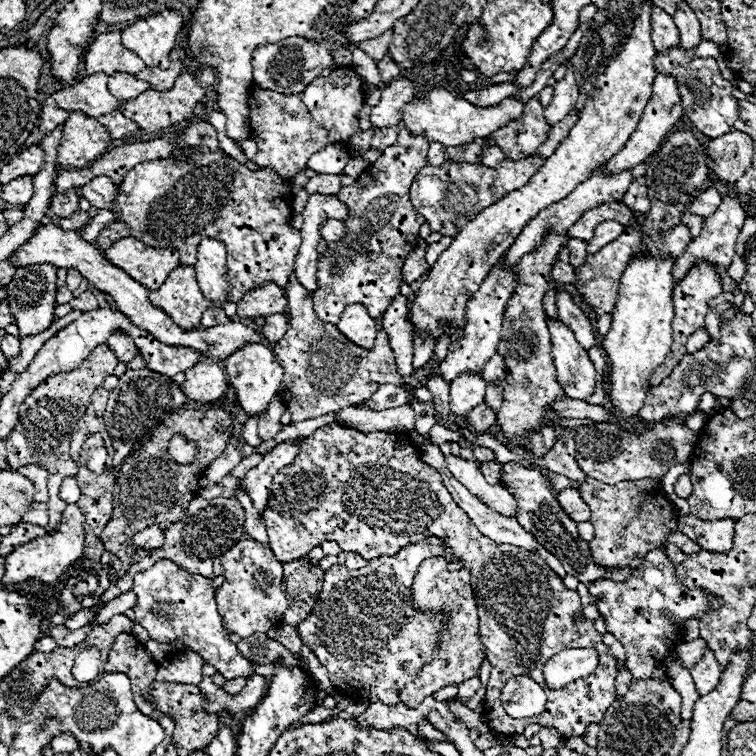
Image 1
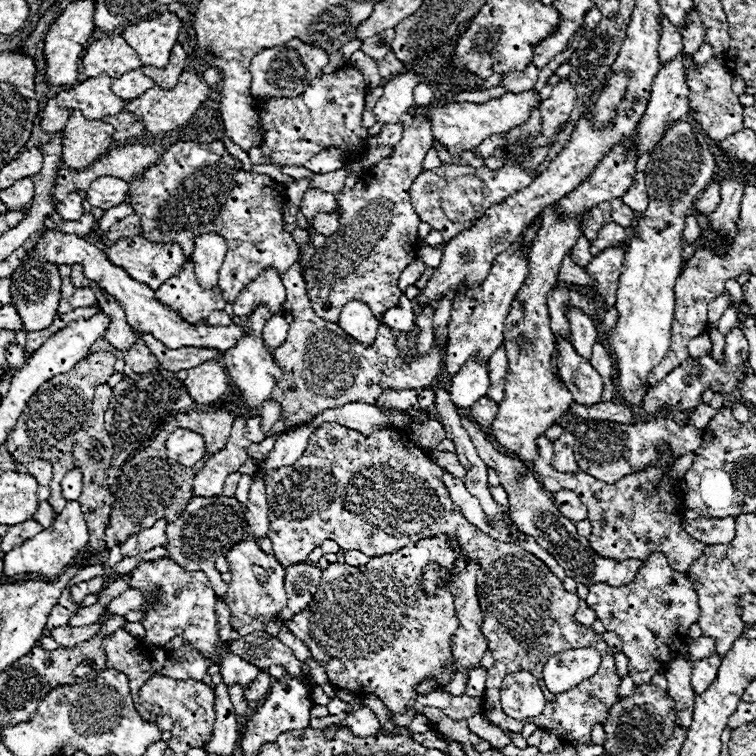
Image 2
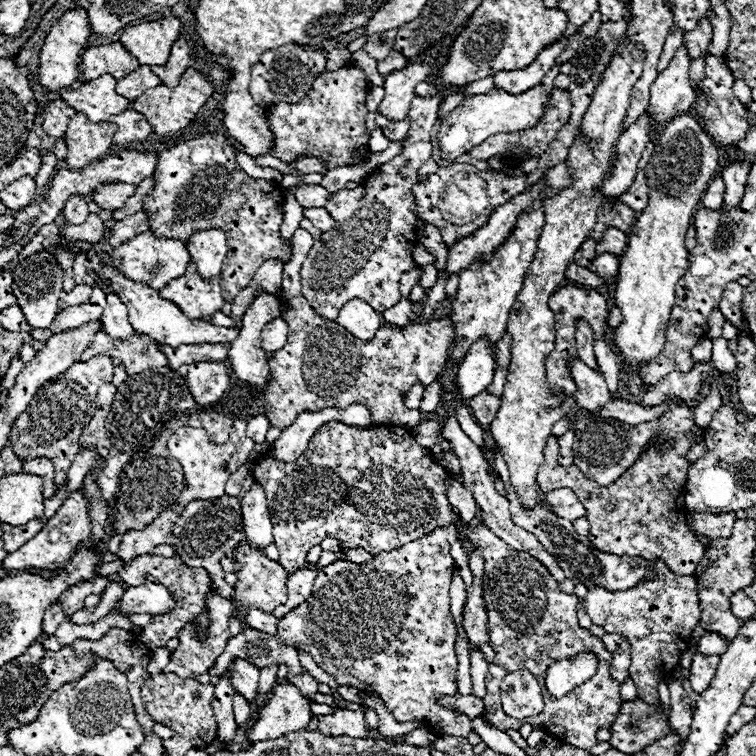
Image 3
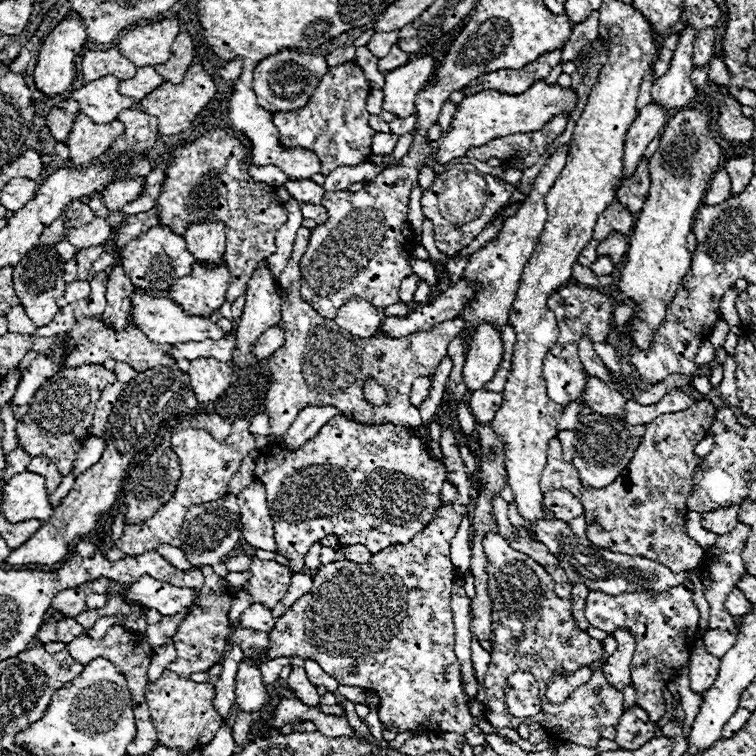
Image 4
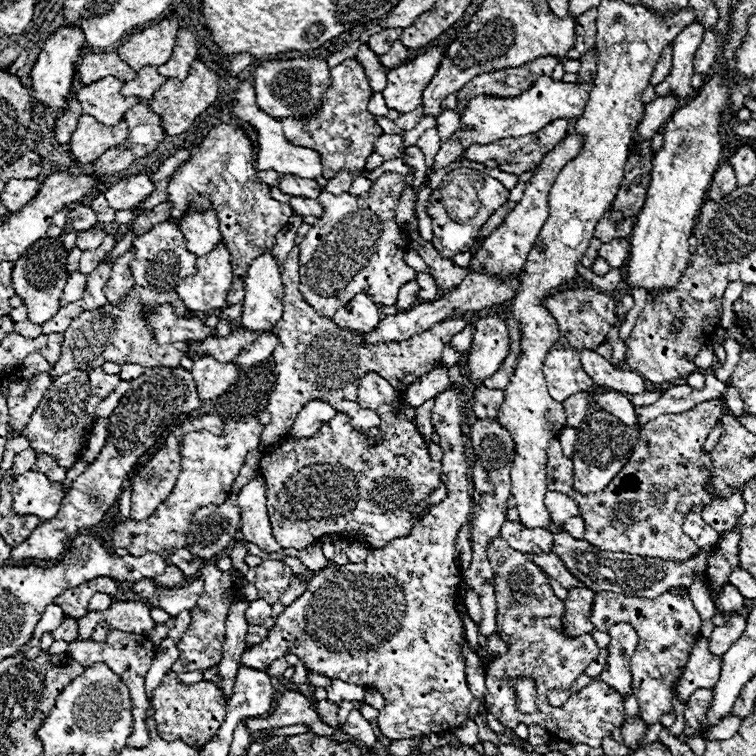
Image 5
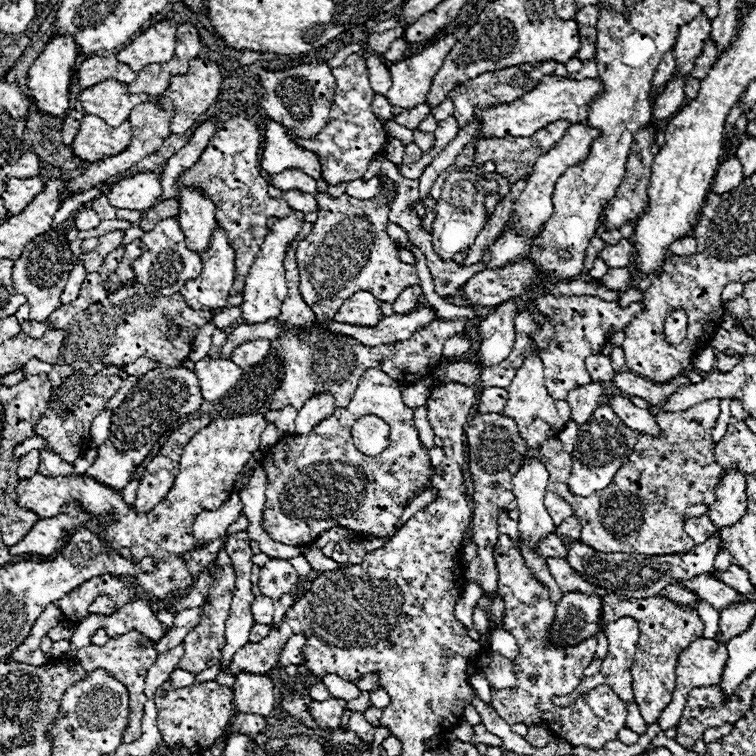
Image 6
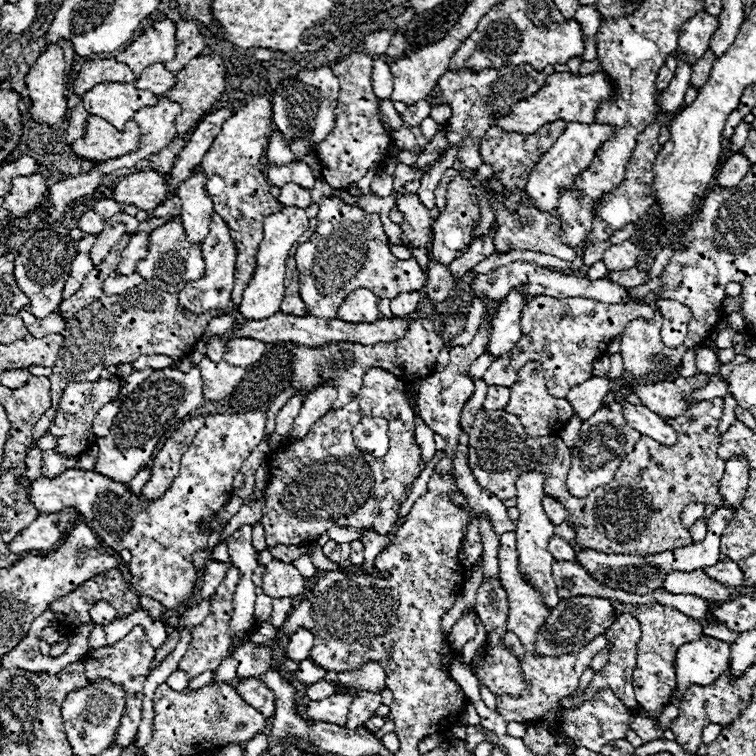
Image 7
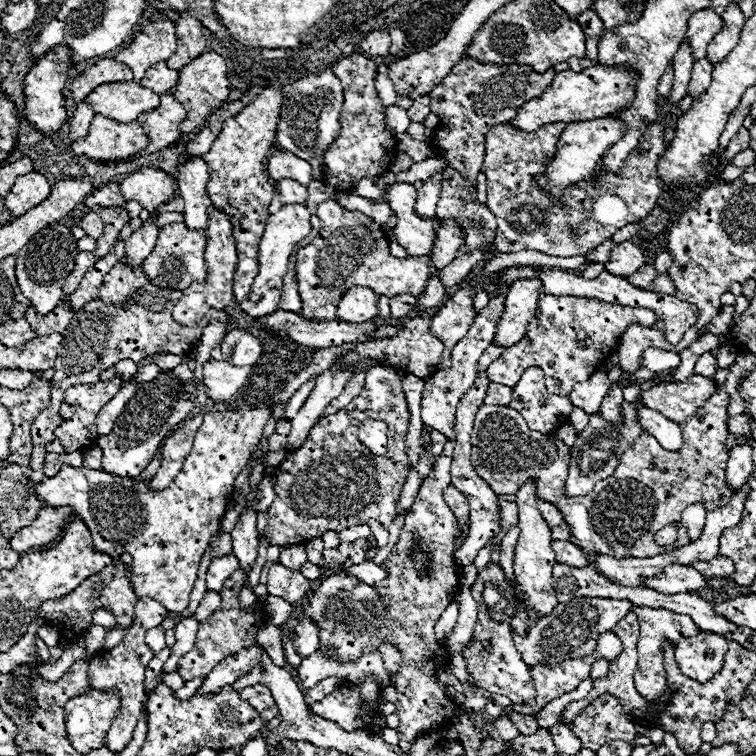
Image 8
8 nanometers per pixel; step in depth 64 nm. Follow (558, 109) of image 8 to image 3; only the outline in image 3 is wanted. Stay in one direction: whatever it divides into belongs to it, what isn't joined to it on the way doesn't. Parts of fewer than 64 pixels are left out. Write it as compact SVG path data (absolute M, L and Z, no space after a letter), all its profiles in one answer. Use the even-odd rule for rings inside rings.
M542 86L530 88L530 92L522 92L518 96L508 94L504 90L490 90L486 94L474 94L466 98L460 106L456 106L448 116L440 118L440 130L438 130L438 140L440 140L440 152L444 160L454 160L468 150L480 146L488 136L492 134L512 134L518 130L532 128L540 122L544 114L544 104L550 94L544 94Z

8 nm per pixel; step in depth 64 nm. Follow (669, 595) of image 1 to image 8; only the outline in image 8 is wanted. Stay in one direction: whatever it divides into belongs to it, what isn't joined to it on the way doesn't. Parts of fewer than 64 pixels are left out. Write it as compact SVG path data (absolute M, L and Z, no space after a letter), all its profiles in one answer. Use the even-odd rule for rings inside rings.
M634 606L632 612L640 620L640 638L638 638L638 670L634 674L634 684L640 696L644 696L648 702L656 702L662 698L668 690L668 678L664 668L664 644L678 644L686 636L696 636L700 628L694 624L690 616L676 614L664 608L648 608L648 606Z

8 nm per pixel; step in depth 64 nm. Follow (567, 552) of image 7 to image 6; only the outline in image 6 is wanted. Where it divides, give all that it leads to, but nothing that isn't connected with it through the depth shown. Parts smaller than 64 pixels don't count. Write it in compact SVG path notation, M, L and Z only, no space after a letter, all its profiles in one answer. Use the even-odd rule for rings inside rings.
M546 534L546 538L542 538L536 546L536 552L542 556L566 556L566 546L558 534Z

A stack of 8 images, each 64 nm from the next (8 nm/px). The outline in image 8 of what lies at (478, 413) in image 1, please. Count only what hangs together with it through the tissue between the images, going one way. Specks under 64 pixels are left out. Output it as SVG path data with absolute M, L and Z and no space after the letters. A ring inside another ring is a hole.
M490 384L488 386L488 394L484 398L484 404L494 404L494 406L508 406L512 398L512 388L502 386L502 384Z

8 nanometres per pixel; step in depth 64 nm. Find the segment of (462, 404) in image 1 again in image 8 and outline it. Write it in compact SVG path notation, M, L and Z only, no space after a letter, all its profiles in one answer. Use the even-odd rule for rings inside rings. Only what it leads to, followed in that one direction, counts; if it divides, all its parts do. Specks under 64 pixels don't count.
M518 280L514 288L506 294L504 312L498 320L494 344L502 348L510 348L526 336L526 324L534 316L538 304L538 280Z

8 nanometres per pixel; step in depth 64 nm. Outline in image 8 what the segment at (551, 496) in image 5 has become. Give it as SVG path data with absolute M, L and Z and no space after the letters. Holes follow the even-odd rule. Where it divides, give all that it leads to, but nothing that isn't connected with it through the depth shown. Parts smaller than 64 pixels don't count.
M540 500L538 508L540 508L542 516L546 518L546 522L550 524L550 528L554 528L554 526L558 526L558 524L562 524L562 522L564 522L562 512L560 512L554 504L550 504L550 502L546 502L546 500Z

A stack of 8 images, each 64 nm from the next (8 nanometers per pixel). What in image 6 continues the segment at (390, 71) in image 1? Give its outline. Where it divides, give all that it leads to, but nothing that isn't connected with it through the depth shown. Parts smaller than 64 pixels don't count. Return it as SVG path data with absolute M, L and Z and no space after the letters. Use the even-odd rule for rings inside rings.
M398 38L398 40L394 40L394 44L390 46L390 50L382 58L386 62L398 62L398 60L406 58L406 54L408 54L408 44L404 42L404 38Z

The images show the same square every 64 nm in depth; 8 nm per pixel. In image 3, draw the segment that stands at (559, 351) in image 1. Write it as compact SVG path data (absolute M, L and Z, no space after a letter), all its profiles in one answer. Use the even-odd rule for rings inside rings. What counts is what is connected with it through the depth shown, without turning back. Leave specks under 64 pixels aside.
M576 358L570 364L570 374L572 374L572 378L574 378L576 386L578 386L578 390L574 394L574 400L576 400L578 406L596 412L606 402L614 400L612 394L606 388L606 380L598 372L588 368L582 360Z

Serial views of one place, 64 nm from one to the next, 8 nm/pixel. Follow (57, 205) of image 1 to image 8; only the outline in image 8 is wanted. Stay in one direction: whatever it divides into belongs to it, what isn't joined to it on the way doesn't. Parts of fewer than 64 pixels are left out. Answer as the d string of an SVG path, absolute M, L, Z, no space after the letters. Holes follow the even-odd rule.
M88 212L88 214L82 218L80 226L82 226L82 228L86 230L86 234L92 236L94 240L98 240L98 238L102 236L102 232L104 232L104 222L102 222L102 218L100 218L96 212Z

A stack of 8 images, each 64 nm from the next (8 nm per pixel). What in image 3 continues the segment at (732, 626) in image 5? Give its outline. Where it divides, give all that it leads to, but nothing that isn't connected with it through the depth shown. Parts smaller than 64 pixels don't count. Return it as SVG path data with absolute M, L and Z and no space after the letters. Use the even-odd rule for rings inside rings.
M708 632L708 634L704 634L702 638L700 638L700 642L696 644L696 650L700 652L700 654L704 654L704 656L712 656L712 654L722 654L722 652L726 652L726 648L728 648L728 644L726 644L726 640L722 640L716 632Z

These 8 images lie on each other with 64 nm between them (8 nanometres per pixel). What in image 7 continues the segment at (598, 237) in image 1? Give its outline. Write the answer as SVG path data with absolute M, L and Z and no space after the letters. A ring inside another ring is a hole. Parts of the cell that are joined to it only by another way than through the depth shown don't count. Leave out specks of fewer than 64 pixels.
M622 242L618 246L610 246L606 252L604 252L604 264L610 272L618 272L618 270L626 270L626 268L634 268L636 262L638 262L638 254L640 250L630 242Z

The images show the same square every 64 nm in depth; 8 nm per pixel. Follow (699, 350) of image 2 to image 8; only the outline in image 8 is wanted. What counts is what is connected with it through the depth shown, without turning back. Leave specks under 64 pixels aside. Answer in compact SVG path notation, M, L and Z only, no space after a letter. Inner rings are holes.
M704 352L700 358L698 358L698 364L696 364L696 370L694 374L702 374L702 376L708 376L708 378L714 378L714 372L718 370L716 366L716 356L712 352Z

